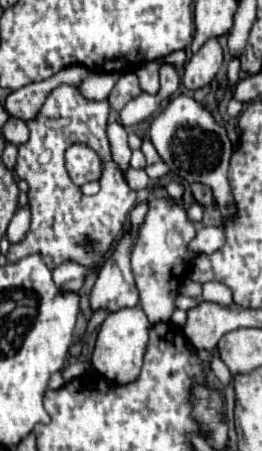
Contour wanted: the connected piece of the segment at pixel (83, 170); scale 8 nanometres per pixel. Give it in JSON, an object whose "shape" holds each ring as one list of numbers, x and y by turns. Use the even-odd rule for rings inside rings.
{"shape":[[75,144,65,152,65,160,69,176,77,186,83,186,89,180,99,180,103,162,93,150,85,150,85,146]]}

